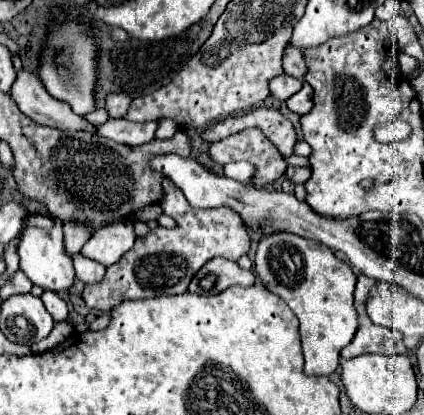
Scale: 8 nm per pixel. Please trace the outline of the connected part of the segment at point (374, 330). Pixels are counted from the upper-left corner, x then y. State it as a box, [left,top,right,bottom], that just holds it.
[341,326,397,360]

